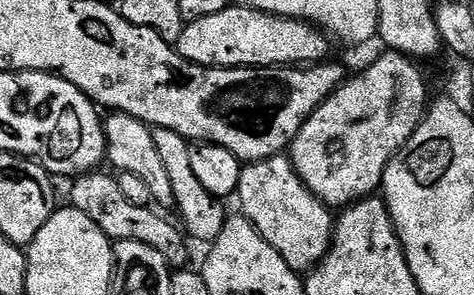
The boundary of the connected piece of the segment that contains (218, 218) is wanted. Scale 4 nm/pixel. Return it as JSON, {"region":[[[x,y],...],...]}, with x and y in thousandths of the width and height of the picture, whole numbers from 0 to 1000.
{"region":[[[338,427],[325,431],[319,458],[323,461],[323,488],[331,498],[331,519],[340,525],[348,583],[357,597],[357,614],[361,614],[365,634],[367,708],[371,715],[378,712],[380,742],[376,739],[376,749],[382,756],[384,776],[390,783],[397,810],[411,817],[414,807],[416,817],[430,820],[430,827],[454,820],[458,800],[466,800],[466,773],[475,773],[483,715],[470,702],[477,695],[464,675],[445,661],[418,617],[416,593],[407,586],[403,532],[399,532],[405,485],[390,461]]]}

